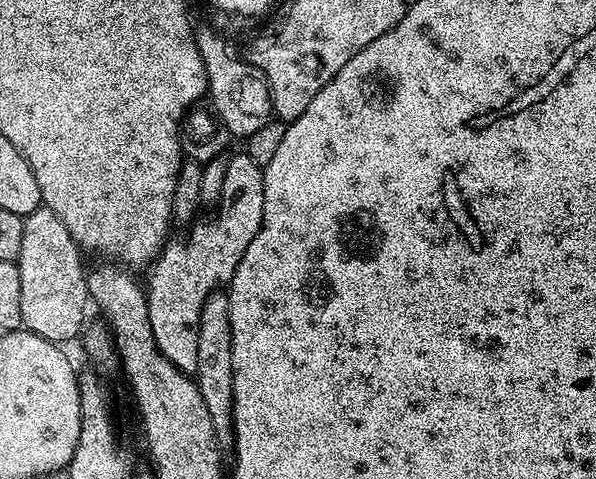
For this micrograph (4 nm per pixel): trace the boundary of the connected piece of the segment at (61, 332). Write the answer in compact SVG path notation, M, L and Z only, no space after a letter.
M41 205L34 213L24 216L22 229L22 253L16 260L22 277L22 321L23 330L38 333L38 337L46 337L46 341L68 345L68 342L85 330L84 310L90 307L86 266L82 260L82 252L77 247L74 237L70 237L70 229L58 221L58 213Z

